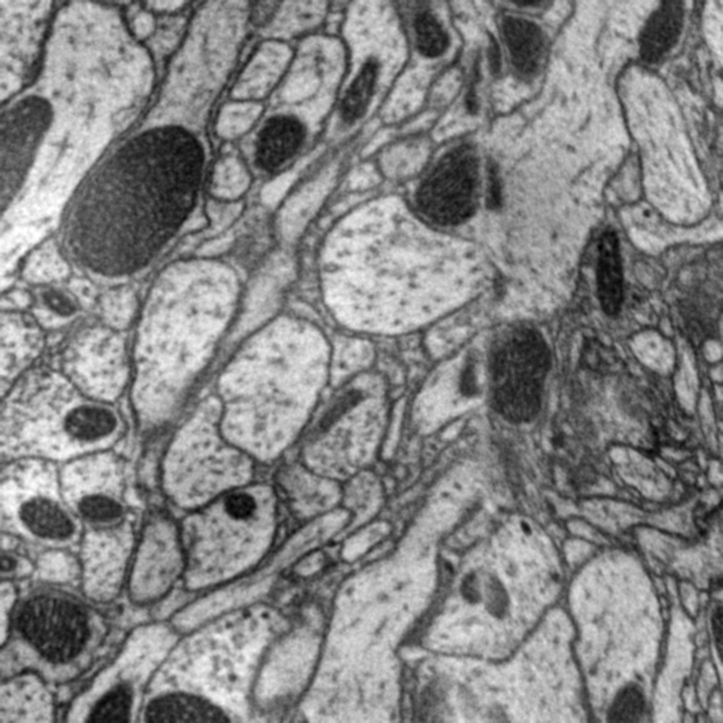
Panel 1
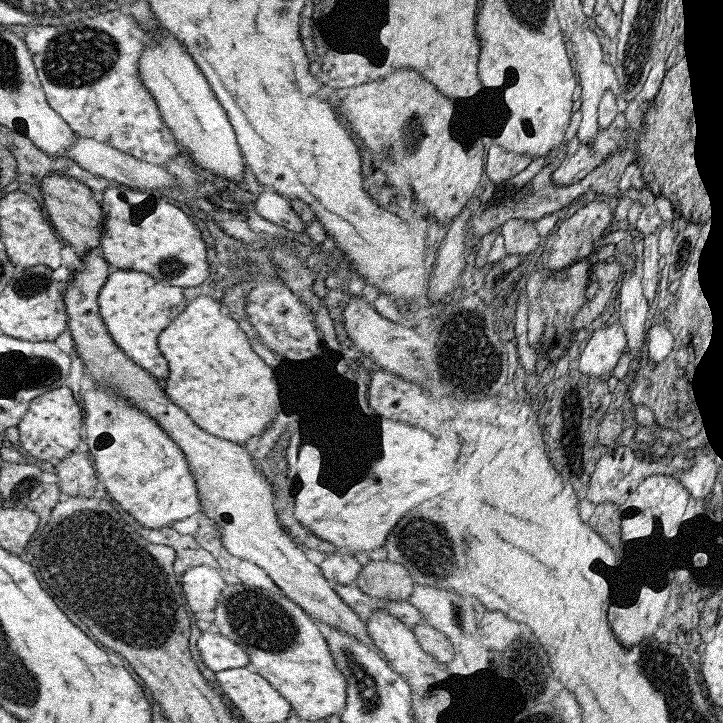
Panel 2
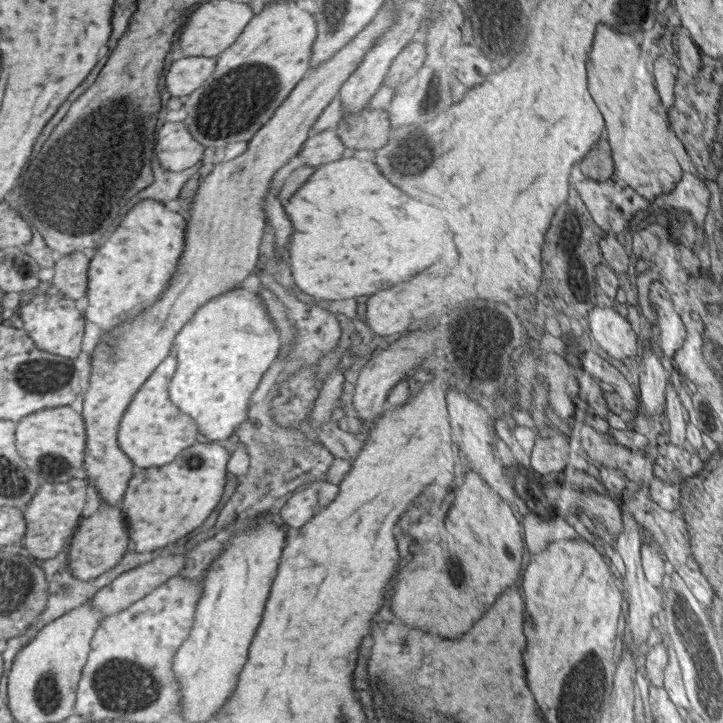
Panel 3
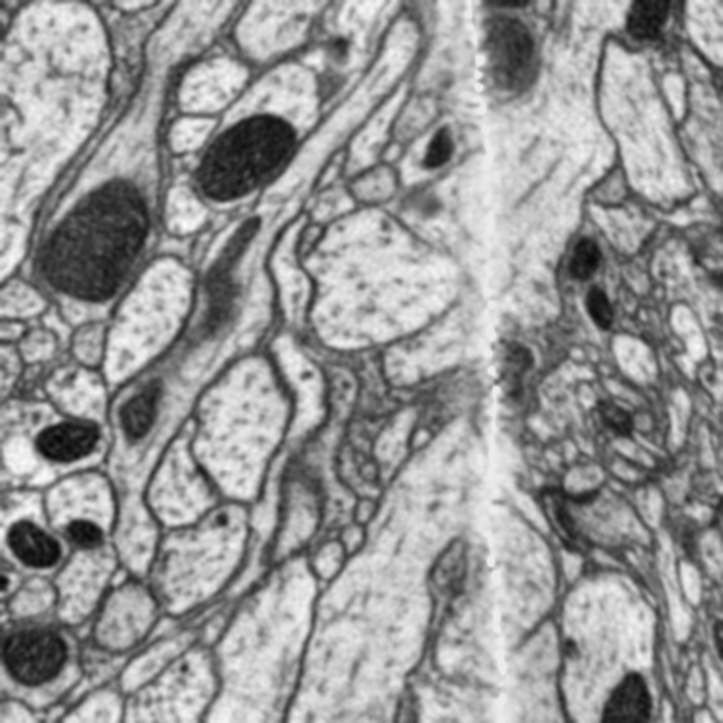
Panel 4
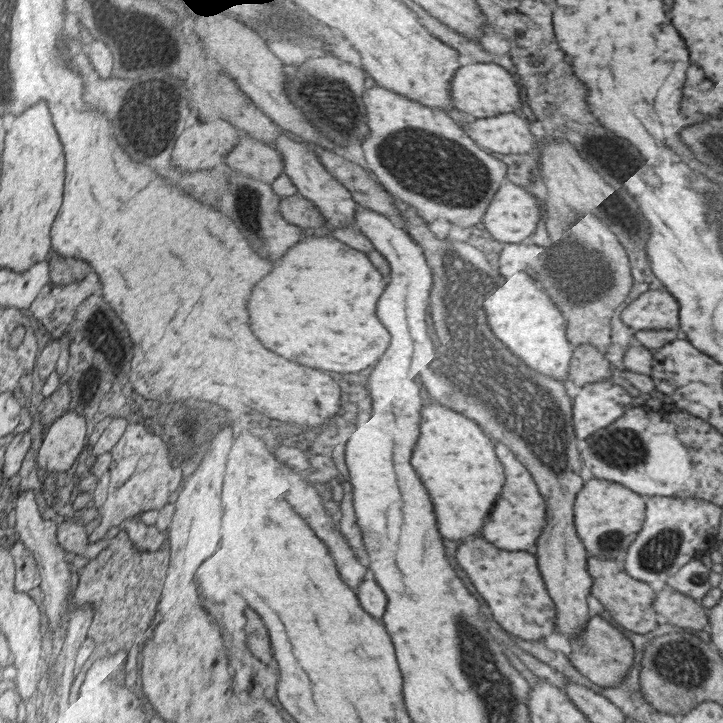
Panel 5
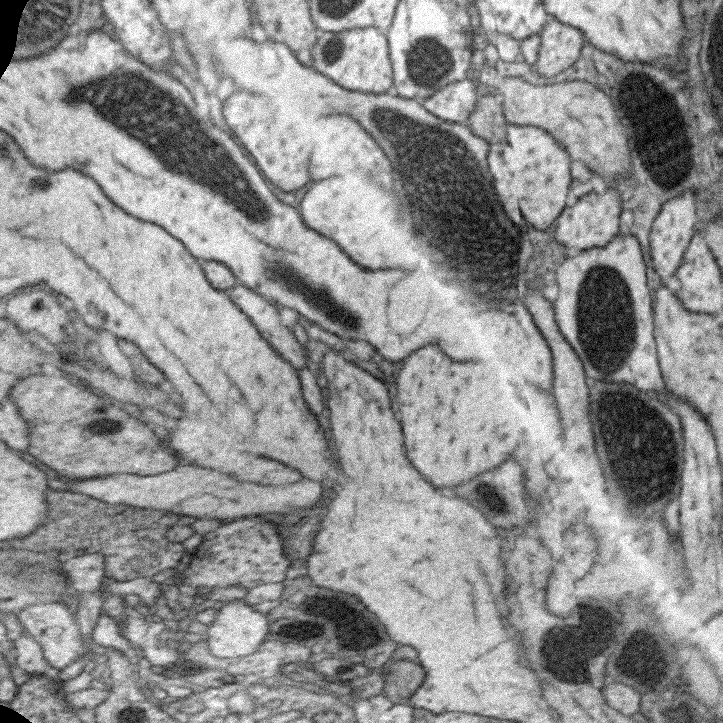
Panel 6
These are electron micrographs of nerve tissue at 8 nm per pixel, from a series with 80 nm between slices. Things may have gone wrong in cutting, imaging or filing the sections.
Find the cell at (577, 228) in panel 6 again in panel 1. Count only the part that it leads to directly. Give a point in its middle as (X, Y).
(229, 179)

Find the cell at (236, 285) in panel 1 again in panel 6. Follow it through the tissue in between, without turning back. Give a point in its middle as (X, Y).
(532, 168)

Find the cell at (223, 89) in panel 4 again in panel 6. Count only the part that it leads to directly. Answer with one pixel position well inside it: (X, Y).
(702, 291)

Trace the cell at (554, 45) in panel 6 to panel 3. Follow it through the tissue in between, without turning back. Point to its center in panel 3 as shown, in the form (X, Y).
(1, 228)

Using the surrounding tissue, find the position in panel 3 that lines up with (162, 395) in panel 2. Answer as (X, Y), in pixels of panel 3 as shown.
(169, 338)

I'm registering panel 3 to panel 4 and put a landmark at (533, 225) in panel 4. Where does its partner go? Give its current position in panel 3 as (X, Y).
(521, 202)

